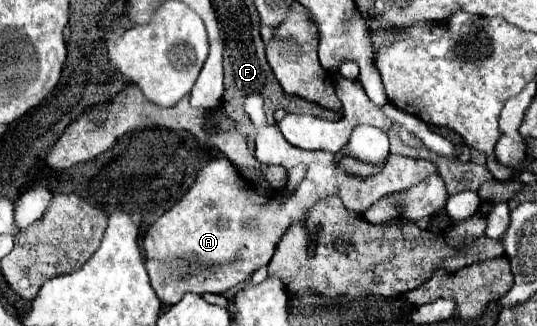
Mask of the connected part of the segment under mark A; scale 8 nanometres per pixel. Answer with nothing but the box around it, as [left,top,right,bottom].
[144,141,436,305]

